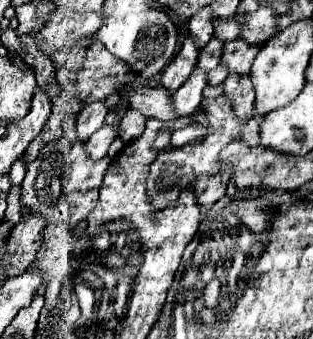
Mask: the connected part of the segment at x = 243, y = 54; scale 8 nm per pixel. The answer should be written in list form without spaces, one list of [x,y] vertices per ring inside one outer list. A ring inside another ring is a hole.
[[[237,37],[237,39],[225,43],[221,61],[227,63],[229,73],[247,75],[249,69],[251,69],[253,59],[255,59],[255,55],[261,51],[261,47],[263,47],[263,45],[249,45],[249,43],[245,43],[245,41],[241,41],[241,39]]]

